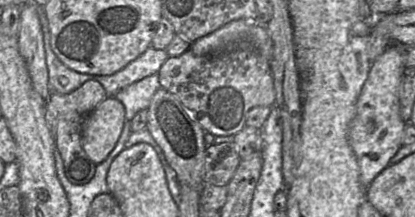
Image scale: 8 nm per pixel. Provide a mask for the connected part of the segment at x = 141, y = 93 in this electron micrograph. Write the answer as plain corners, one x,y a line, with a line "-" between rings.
158,74
145,77
115,94
125,107
125,119
131,121
141,110
147,109
155,92
161,88

